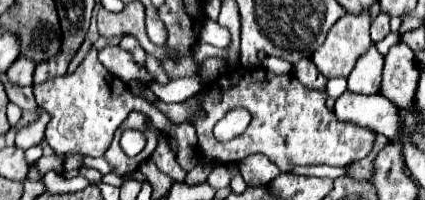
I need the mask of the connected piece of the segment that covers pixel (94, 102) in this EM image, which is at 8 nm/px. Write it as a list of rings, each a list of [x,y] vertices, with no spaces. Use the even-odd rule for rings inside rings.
[[[91,47],[89,55],[75,69],[75,73],[61,75],[61,77],[55,77],[55,79],[49,79],[37,85],[35,97],[37,97],[37,103],[41,103],[43,111],[51,113],[51,121],[47,123],[47,129],[45,129],[45,139],[51,145],[51,149],[59,155],[61,153],[83,153],[89,157],[103,157],[113,141],[115,129],[125,121],[129,111],[135,109],[135,111],[149,115],[149,119],[153,121],[157,129],[167,131],[173,137],[177,145],[177,151],[175,151],[177,163],[185,171],[191,171],[197,165],[195,125],[189,121],[175,125],[155,105],[149,105],[143,97],[135,97],[121,79],[117,79],[113,73],[109,73],[99,63],[95,47]]]

